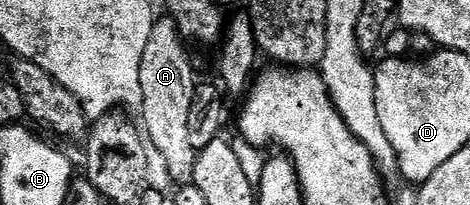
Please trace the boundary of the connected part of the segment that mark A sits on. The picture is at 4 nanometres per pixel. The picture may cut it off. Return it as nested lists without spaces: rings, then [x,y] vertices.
[[[157,19],[152,25],[150,42],[146,42],[146,50],[142,54],[142,70],[140,71],[140,94],[139,99],[144,100],[144,128],[148,131],[147,139],[152,139],[151,147],[160,151],[168,172],[180,182],[188,182],[192,179],[192,171],[195,168],[197,158],[196,149],[190,144],[190,134],[187,132],[190,127],[190,114],[196,99],[196,76],[192,73],[192,64],[188,61],[188,52],[185,41],[181,39],[179,30],[172,19]]]

